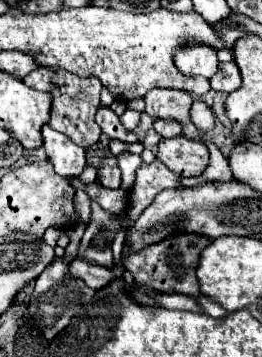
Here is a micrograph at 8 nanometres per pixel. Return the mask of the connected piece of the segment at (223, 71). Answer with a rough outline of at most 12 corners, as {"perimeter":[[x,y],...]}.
{"perimeter":[[220,62],[212,90],[234,92],[242,84],[236,62]]}

